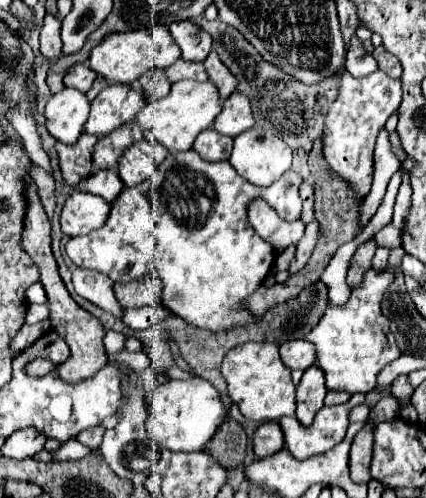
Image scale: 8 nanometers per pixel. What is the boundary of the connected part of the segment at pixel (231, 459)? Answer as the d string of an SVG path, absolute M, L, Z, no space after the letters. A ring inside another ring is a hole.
M227 415L227 421L219 425L219 433L215 433L215 437L211 437L211 441L207 443L207 453L215 457L215 461L221 463L223 467L239 469L243 467L245 447L247 447L245 429L231 415Z

